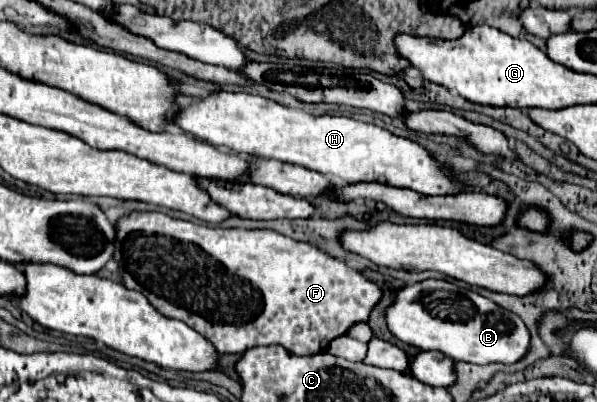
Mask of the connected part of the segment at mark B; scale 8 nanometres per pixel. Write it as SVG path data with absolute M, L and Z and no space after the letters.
M430 278L402 288L394 306L386 310L386 322L402 342L420 350L436 350L462 362L514 364L530 352L530 332L514 312L500 308L468 286L448 280Z

